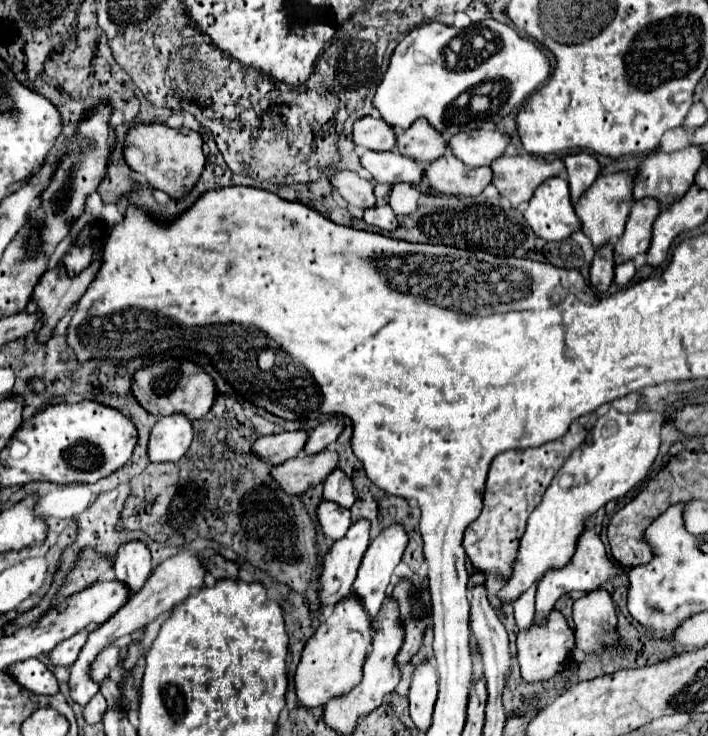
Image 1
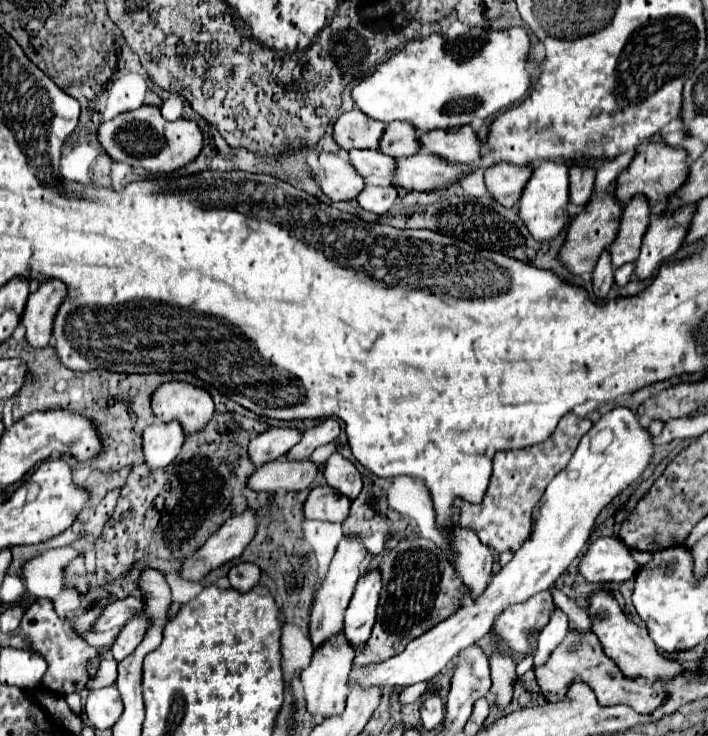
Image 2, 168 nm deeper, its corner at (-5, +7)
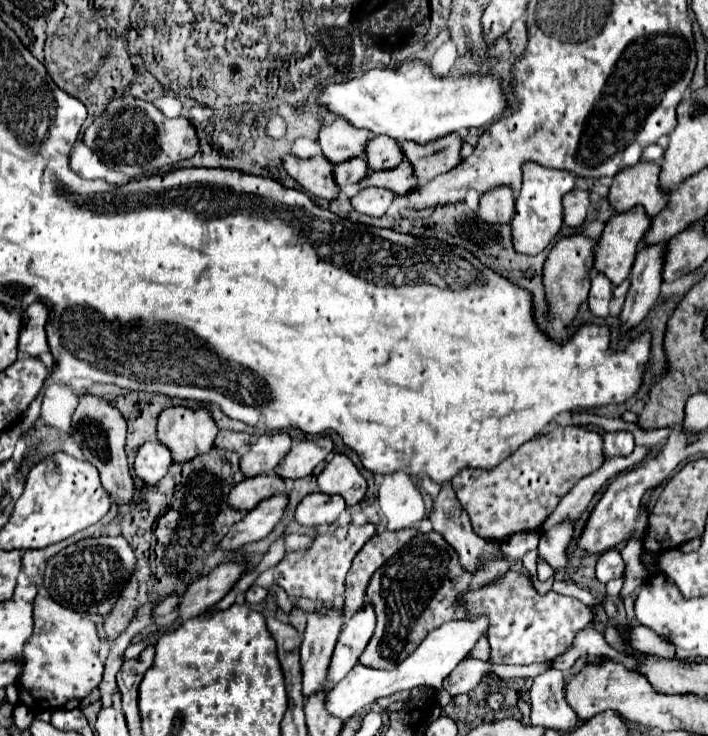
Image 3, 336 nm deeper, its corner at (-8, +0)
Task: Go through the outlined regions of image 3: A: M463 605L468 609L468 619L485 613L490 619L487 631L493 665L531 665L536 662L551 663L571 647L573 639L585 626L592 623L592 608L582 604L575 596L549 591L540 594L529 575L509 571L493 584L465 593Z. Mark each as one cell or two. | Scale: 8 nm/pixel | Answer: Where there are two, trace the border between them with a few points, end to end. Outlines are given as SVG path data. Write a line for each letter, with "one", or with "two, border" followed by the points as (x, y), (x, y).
A: one

